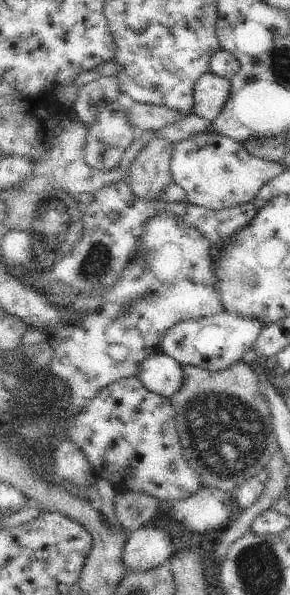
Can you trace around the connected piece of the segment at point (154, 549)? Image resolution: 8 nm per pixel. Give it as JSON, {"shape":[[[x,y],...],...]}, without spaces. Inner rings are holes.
{"shape":[[[154,526],[132,533],[124,551],[124,563],[128,565],[128,572],[151,571],[169,565],[171,555],[176,553],[173,540],[168,531]]]}

